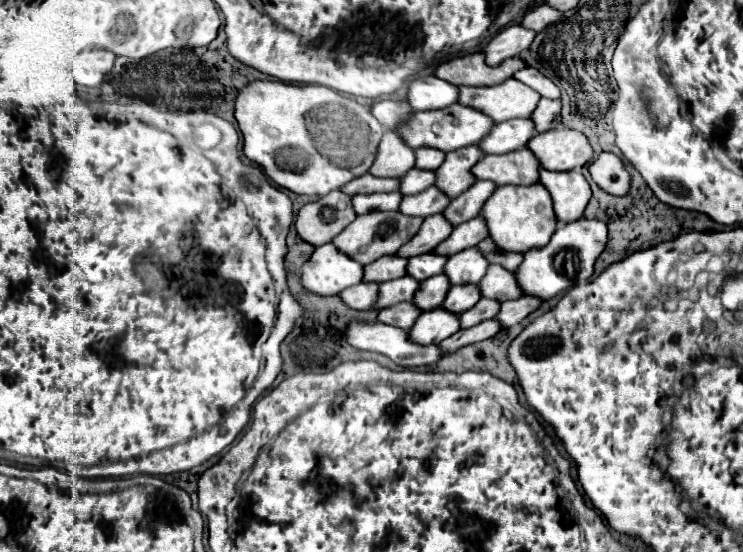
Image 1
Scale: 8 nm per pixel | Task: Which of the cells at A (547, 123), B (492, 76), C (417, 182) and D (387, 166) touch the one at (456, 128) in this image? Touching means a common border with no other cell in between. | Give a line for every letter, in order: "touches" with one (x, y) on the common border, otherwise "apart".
A: apart
B: apart
C: apart
D: touches (404, 141)

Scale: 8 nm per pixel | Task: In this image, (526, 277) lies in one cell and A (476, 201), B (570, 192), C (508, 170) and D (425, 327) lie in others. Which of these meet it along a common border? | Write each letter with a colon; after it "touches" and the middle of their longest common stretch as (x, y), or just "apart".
A: apart
B: touches (574, 219)
C: apart
D: apart

